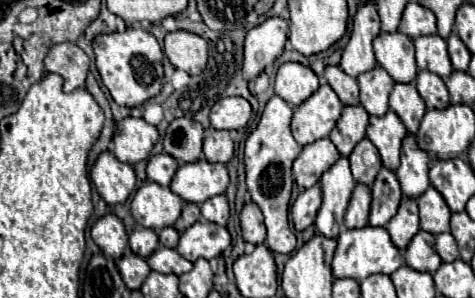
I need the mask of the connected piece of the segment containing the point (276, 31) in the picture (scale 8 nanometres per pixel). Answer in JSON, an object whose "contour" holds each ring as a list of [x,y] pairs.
{"contour":[[[270,17],[262,25],[254,27],[246,35],[242,75],[246,81],[256,79],[268,65],[272,65],[284,51],[288,39],[288,21],[282,17]]]}

